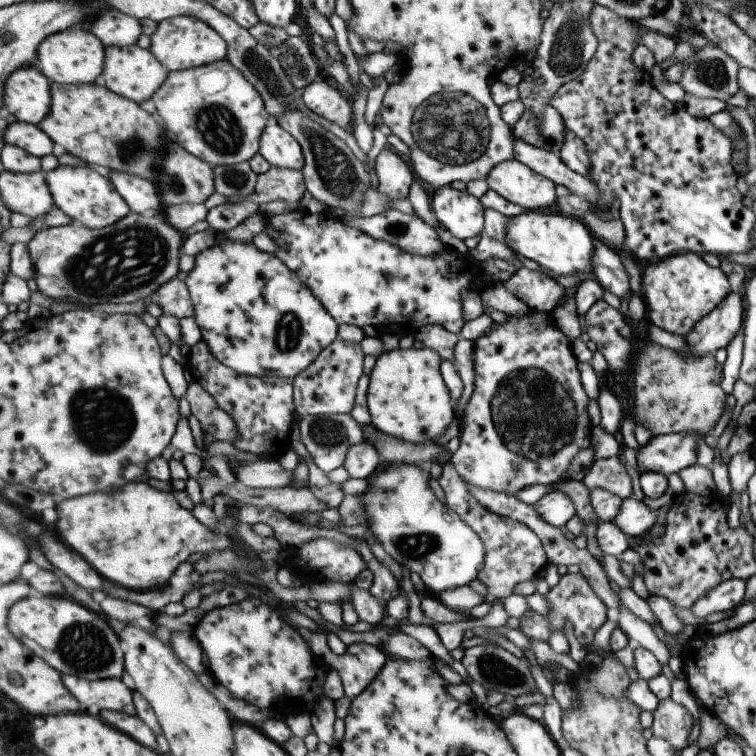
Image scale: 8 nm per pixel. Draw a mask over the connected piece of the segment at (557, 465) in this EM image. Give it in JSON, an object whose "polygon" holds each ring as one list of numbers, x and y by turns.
{"polygon":[[531,311,531,314,523,316,523,318,511,317,506,324,495,323,493,330,487,336,481,336,475,341,475,368,476,381,475,392,470,396,468,405,466,406,461,420,461,433,459,436,460,447,452,454,452,463,457,468,457,472,472,486,479,486,483,490,492,490,500,493,515,495,525,488,535,485,555,486,559,482,569,479,569,464,573,462,573,457,577,456,581,450,591,448,593,425,589,418,589,396,583,388,583,380,581,380,581,372,577,368,577,358,573,354,567,336,554,325,550,315,543,312]]}

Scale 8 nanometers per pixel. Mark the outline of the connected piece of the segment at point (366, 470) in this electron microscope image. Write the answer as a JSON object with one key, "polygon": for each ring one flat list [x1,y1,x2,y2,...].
{"polygon":[[367,441,353,446,347,452,347,460,343,464,350,478,367,479,381,464,380,452]]}

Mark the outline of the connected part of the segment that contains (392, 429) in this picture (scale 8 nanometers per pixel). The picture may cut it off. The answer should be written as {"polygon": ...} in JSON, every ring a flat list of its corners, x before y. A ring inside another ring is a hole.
{"polygon":[[423,347,393,349,377,358,370,374,368,405,372,424,385,434,413,443,435,443,457,418,449,388,441,376,441,354]]}

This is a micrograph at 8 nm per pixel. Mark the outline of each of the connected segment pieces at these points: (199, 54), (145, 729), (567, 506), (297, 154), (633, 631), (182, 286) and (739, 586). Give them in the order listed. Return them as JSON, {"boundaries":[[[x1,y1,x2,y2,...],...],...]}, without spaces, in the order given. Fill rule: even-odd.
{"boundaries":[[[176,16,163,20,151,37,151,50,170,71,183,71,218,63,228,58,227,41,204,20,193,16]],[[103,710,99,713,107,724,114,725,116,729,127,733,133,740,138,740,145,748,150,748,155,752,159,751,159,744,154,729,150,727,138,714,129,716,113,710]],[[558,491,545,494,533,508,537,508,537,514,541,514,541,520,557,528,566,527,577,514,573,498]],[[270,119,263,132,260,153,273,167,302,171,306,165,302,145,275,119]],[[619,606,613,613,618,622,619,629,623,630,627,637,637,646,641,646,657,656,662,665,668,665,671,658,664,644,659,641,652,631,651,626,628,610,625,606]],[[175,277,167,284,163,284,154,295,164,313,172,314,180,319,195,316,195,304,193,304,186,281]],[[731,579,719,582,715,588,709,588,707,592,703,592,689,610,698,618,713,614,713,612,732,610,743,600,745,581]]]}

